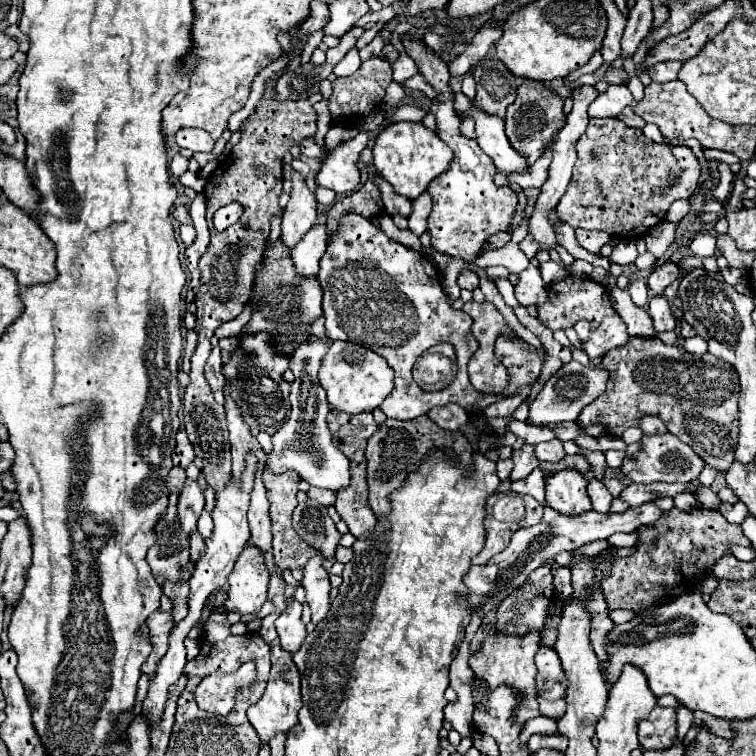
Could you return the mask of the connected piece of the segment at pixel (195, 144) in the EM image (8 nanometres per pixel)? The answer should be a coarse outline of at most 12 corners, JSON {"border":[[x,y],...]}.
{"border":[[183,128],[175,140],[191,152],[213,152],[213,138],[199,128]]}

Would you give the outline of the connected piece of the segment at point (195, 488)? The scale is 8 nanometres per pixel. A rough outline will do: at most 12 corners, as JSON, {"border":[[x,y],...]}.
{"border":[[187,478],[177,504],[183,532],[197,528],[205,498]]}

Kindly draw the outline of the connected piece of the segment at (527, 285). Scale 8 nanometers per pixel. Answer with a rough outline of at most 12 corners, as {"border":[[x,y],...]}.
{"border":[[539,268],[519,274],[515,298],[521,306],[547,300],[547,284]]}

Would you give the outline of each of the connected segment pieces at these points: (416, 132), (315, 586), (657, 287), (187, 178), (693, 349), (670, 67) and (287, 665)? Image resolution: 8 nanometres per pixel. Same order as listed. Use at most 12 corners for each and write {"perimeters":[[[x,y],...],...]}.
{"perimeters":[[[391,122],[373,164],[409,200],[453,152],[421,122]],[[319,552],[303,566],[313,624],[329,610],[329,572]],[[667,260],[653,270],[647,286],[659,296],[681,274],[675,262]],[[189,170],[179,178],[183,186],[203,192],[205,178]],[[699,335],[685,339],[687,352],[703,356],[708,351]],[[659,62],[649,70],[653,82],[677,78],[681,62]],[[271,642],[271,676],[247,718],[263,742],[297,724],[299,672]]]}

